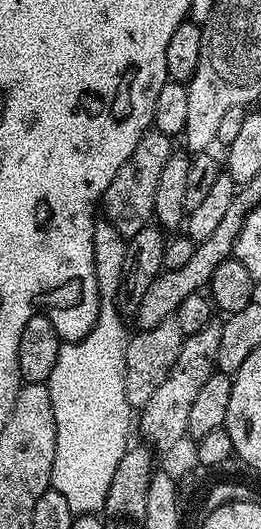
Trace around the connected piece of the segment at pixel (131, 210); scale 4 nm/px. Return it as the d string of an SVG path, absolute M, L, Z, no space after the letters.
M155 127L148 129L138 139L138 147L118 167L114 179L110 179L110 187L106 187L102 198L102 213L106 216L107 224L116 228L118 235L130 239L138 235L153 220L154 217L154 195L158 195L158 179L162 179L162 171L166 163L172 158L174 152L173 138L167 137L162 131Z

